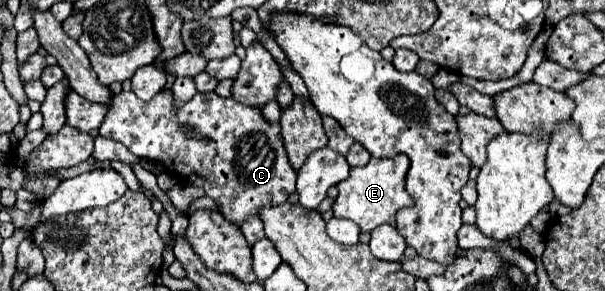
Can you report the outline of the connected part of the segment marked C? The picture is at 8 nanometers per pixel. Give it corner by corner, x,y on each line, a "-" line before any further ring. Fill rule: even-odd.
169,88
149,102
143,102
133,92
121,92
113,96
99,134
125,144
139,158
161,162
163,170
177,182
205,190
205,196
217,202
217,210
237,226
259,216
267,204
285,204
289,194
295,192
297,172
285,156
279,124
267,122
259,108
243,106
215,92
197,92
181,108
175,106
-
187,128
199,136
189,136

